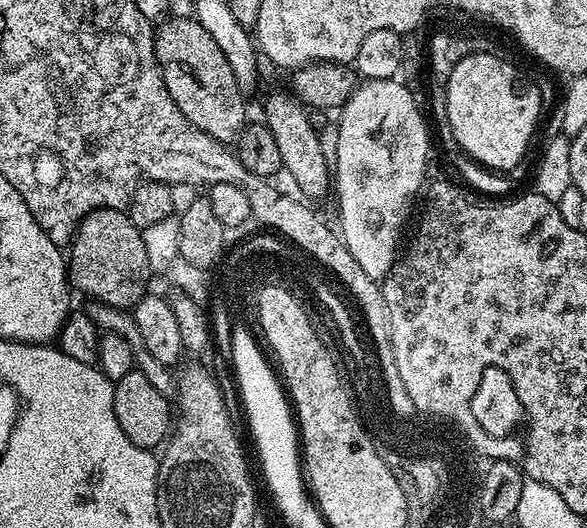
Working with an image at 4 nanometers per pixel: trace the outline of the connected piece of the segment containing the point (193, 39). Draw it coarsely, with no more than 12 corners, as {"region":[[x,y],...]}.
{"region":[[194,17],[155,28],[156,60],[190,125],[235,144],[246,95]]}

